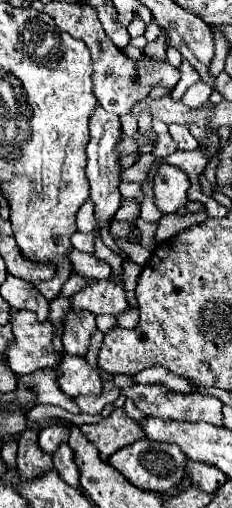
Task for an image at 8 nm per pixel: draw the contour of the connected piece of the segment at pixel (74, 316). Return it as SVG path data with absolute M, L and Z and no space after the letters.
M70 311L66 321L64 321L64 351L70 355L80 355L84 357L88 347L90 347L90 337L96 331L96 321L94 315L78 315L76 311Z

